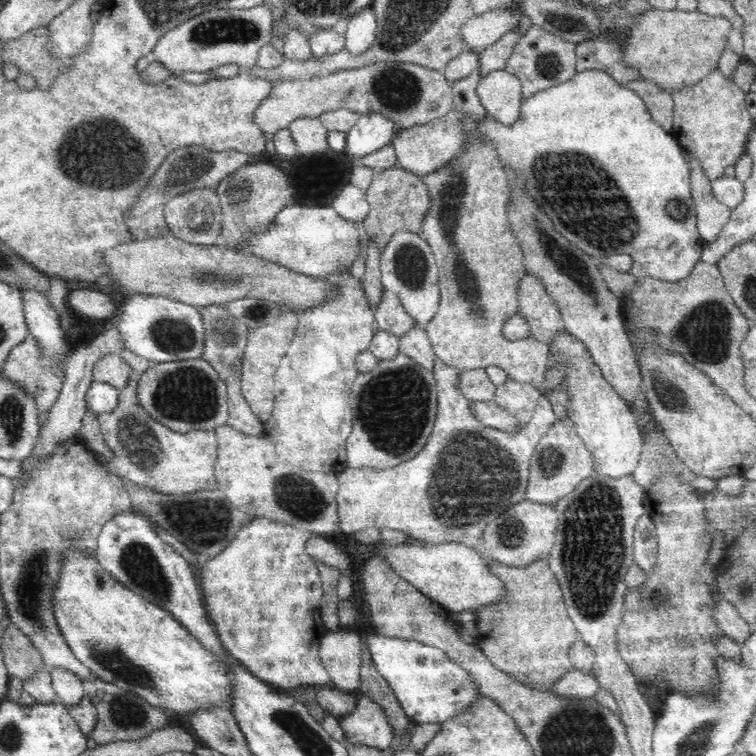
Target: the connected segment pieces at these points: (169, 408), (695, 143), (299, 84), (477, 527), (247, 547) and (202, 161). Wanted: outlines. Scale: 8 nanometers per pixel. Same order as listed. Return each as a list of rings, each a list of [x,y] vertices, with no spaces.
[[[203,358],[155,362],[141,374],[138,403],[158,422],[174,432],[210,430],[229,419],[227,387],[216,369]]]
[[[718,68],[697,85],[678,89],[671,95],[674,102],[671,136],[699,162],[711,184],[730,174],[745,153],[750,132],[755,127],[744,102],[746,92],[740,90],[734,81],[726,79]]]
[[[384,60],[362,66],[362,68],[348,69],[329,74],[328,76],[316,76],[308,80],[276,80],[272,83],[270,96],[262,101],[254,114],[254,123],[262,130],[262,133],[276,133],[283,128],[289,128],[294,120],[300,118],[319,119],[326,112],[334,112],[338,109],[348,109],[362,114],[379,113],[392,120],[398,129],[408,130],[412,126],[428,124],[436,118],[442,118],[452,111],[454,102],[452,98],[452,85],[447,81],[444,73],[439,70],[422,68],[418,64],[410,62],[392,62]]]
[[[436,358],[432,372],[437,382],[437,416],[432,434],[424,450],[416,458],[386,470],[347,466],[346,470],[337,474],[339,489],[336,502],[341,522],[340,532],[350,534],[366,526],[385,527],[404,531],[406,535],[410,535],[410,538],[424,546],[454,541],[473,549],[480,549],[485,526],[500,516],[510,505],[518,504],[527,498],[531,456],[540,439],[558,420],[550,399],[541,395],[528,424],[525,424],[516,434],[505,433],[484,426],[476,419],[476,415],[470,409],[471,400],[462,395],[460,388],[456,388],[461,371]]]
[[[253,517],[252,520],[237,530],[236,536],[230,544],[216,556],[206,559],[199,571],[199,584],[201,593],[206,598],[206,612],[208,619],[213,625],[215,633],[219,636],[222,647],[228,654],[239,662],[250,674],[263,680],[268,685],[280,686],[280,688],[296,688],[307,685],[318,687],[335,688],[335,685],[328,676],[328,672],[322,665],[318,650],[320,639],[323,636],[323,621],[319,612],[320,600],[323,596],[323,583],[317,567],[316,560],[305,551],[305,544],[309,538],[316,536],[314,532],[302,530],[292,525],[274,522],[266,517]]]
[[[195,145],[181,147],[170,152],[158,168],[158,172],[154,174],[154,178],[150,180],[148,188],[142,190],[142,194],[140,194],[138,202],[132,206],[130,214],[126,214],[126,226],[130,229],[132,241],[169,236],[170,230],[165,221],[163,210],[170,200],[175,199],[178,195],[183,195],[186,191],[197,188],[215,189],[221,184],[222,180],[232,176],[242,166],[262,158],[265,158],[265,153],[260,155],[246,154],[234,149],[214,152]]]

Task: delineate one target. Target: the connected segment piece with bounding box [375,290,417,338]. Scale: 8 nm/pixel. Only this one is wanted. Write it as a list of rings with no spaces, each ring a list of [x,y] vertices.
[[[386,290],[382,292],[382,300],[376,306],[375,322],[379,330],[389,332],[398,338],[417,326],[414,318],[406,313],[401,300],[394,293]]]

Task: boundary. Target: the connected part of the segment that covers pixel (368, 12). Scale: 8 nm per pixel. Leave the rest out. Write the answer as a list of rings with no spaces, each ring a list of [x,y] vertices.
[[[372,6],[349,17],[345,34],[345,49],[352,55],[361,55],[376,38],[376,15]]]

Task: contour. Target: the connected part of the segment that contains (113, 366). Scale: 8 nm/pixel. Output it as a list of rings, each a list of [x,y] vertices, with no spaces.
[[[107,354],[94,365],[92,380],[110,384],[121,391],[128,386],[131,366],[120,354]]]

